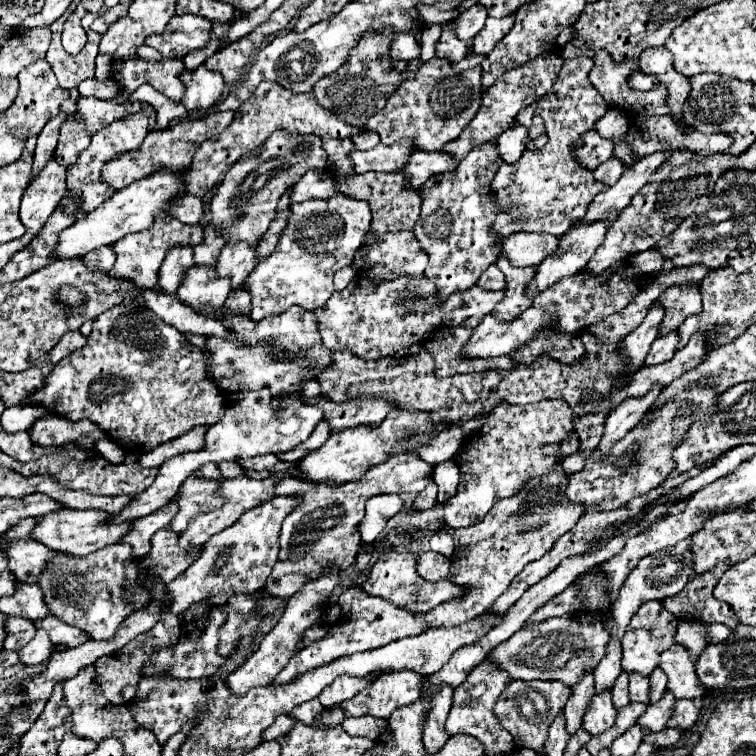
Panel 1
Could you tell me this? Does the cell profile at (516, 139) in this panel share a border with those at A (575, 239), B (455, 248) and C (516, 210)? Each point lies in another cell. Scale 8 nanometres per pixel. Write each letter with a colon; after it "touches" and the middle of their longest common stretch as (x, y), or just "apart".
A: apart
B: touches (499, 152)
C: touches (517, 160)

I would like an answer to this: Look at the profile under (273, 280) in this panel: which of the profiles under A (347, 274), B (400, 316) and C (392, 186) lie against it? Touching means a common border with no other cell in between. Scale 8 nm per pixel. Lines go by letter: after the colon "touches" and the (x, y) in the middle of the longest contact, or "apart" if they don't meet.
A: touches (335, 272)
B: touches (325, 304)
C: touches (360, 199)

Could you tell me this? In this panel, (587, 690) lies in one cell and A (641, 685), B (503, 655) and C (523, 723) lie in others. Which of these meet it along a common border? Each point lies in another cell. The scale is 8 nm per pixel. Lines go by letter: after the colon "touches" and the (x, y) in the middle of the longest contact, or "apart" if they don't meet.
A: apart
B: touches (580, 675)
C: touches (567, 699)

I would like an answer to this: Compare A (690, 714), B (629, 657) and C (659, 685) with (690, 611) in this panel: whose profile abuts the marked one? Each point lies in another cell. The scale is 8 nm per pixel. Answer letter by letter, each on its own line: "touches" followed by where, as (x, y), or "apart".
A: apart
B: touches (669, 611)
C: apart

